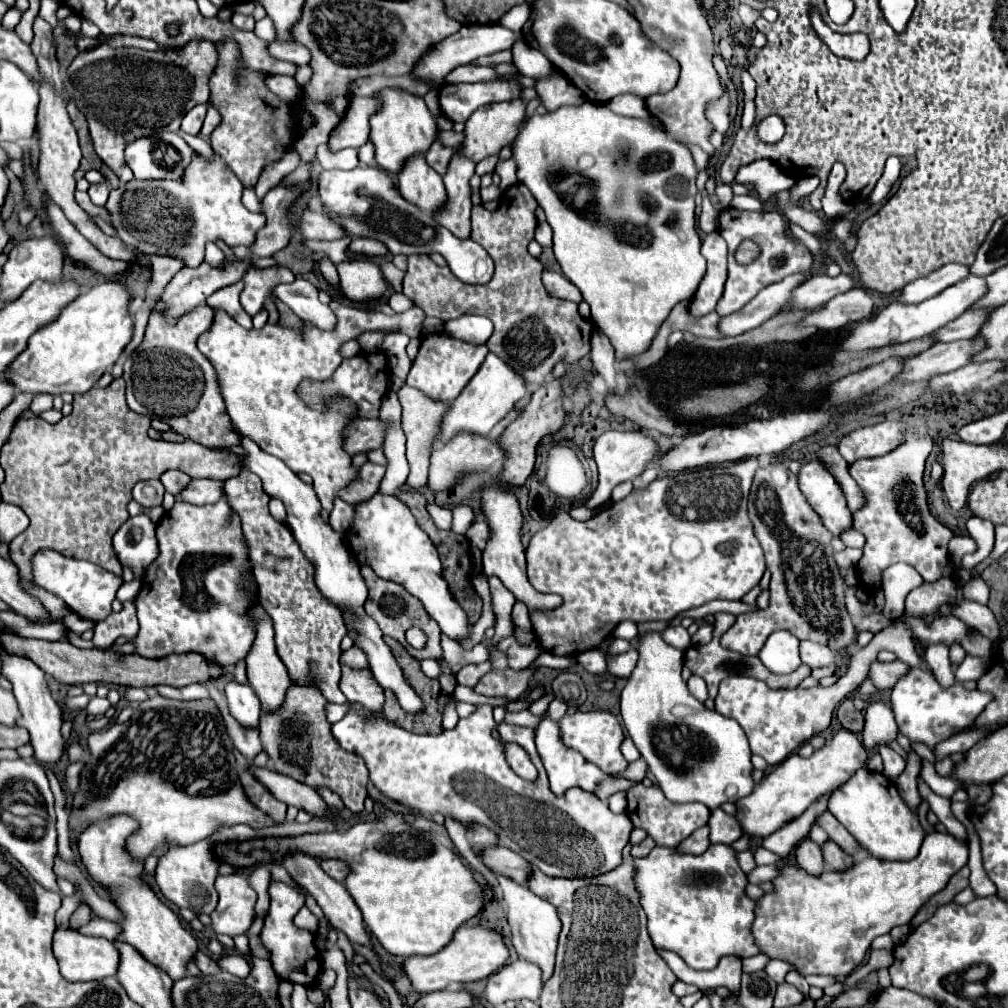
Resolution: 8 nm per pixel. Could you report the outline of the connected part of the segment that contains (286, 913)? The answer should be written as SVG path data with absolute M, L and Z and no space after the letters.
M275 880L269 886L269 898L271 898L271 906L269 906L269 912L265 916L265 926L261 930L261 940L265 942L265 946L271 952L273 970L277 972L277 976L281 980L287 980L287 982L293 982L293 984L303 984L303 986L315 986L317 976L321 972L319 952L313 944L315 936L293 924L293 918L301 910L301 906L305 904L305 898L297 890L293 890L291 886L275 882Z

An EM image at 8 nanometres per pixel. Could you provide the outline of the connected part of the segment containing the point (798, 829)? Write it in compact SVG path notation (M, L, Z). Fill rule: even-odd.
M831 792L823 794L819 800L815 800L815 802L803 812L803 816L799 816L797 820L785 824L783 830L779 830L779 832L771 834L769 838L765 838L765 840L761 842L761 846L767 848L769 852L781 856L781 858L787 858L789 852L809 834L809 830L811 830L813 822L817 820L817 816L821 816L821 814L827 810L827 800L829 800L829 798L831 798Z

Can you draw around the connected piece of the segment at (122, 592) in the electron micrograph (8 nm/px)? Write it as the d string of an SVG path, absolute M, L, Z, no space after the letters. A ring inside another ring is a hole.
M133 580L133 582L129 582L129 584L121 584L121 588L117 590L117 600L135 600L135 596L137 596L137 592L139 592L139 588L141 588L141 582L139 580Z

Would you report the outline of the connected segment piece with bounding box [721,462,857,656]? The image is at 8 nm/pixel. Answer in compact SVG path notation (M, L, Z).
M773 462L773 464L757 470L753 486L751 486L751 494L749 494L749 520L751 520L755 536L765 552L767 570L771 572L769 608L739 614L735 624L721 636L721 646L727 650L735 650L743 656L757 656L771 632L789 630L799 640L813 640L817 644L825 644L835 654L845 650L849 656L853 646L857 644L857 630L845 608L845 582L843 582L841 570L833 558L833 548L831 548L833 536L827 528L823 528L819 514L805 500L803 492L797 486L797 476L793 472L789 472L781 462Z

